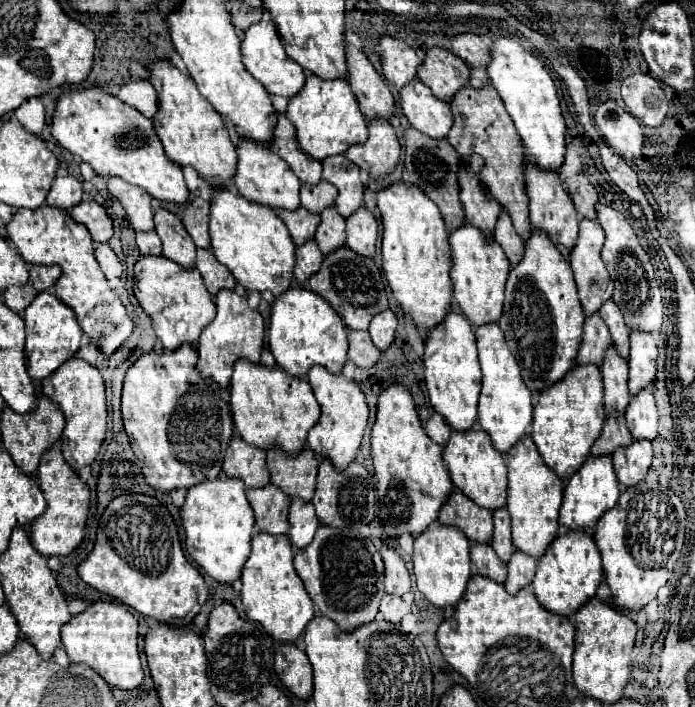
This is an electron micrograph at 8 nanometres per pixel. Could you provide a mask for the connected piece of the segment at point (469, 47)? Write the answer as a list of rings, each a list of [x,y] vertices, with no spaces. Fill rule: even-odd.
[[[472,33],[458,35],[452,39],[452,51],[470,67],[470,85],[474,89],[490,83],[486,75],[486,63],[490,63],[490,45],[486,37],[480,39]]]

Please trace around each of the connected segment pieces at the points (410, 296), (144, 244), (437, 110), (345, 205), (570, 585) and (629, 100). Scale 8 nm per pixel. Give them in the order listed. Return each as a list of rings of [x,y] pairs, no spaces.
[[[396,183],[380,193],[378,195],[378,207],[380,207],[380,213],[382,213],[382,225],[384,225],[384,233],[382,233],[382,267],[384,267],[384,273],[386,273],[386,279],[388,279],[388,285],[396,297],[396,303],[398,307],[402,309],[402,313],[412,321],[412,325],[424,333],[422,337],[426,337],[426,333],[430,329],[434,329],[438,323],[442,323],[442,319],[446,319],[446,315],[450,313],[452,309],[452,283],[450,283],[450,243],[448,243],[448,229],[444,225],[444,219],[442,219],[442,213],[438,211],[438,207],[418,189],[418,187],[406,187],[404,183]]]
[[[156,231],[136,233],[136,245],[142,255],[162,255],[162,243],[160,243]]]
[[[412,81],[400,89],[400,107],[408,117],[408,123],[432,139],[446,139],[450,125],[454,123],[450,107],[434,97],[420,81]]]
[[[344,155],[326,157],[322,161],[324,173],[322,177],[336,185],[340,195],[336,199],[336,209],[342,217],[350,217],[358,207],[364,207],[364,183],[360,177],[360,169],[350,163]]]
[[[570,531],[564,537],[556,537],[554,543],[548,547],[546,555],[540,557],[532,581],[532,591],[546,611],[570,617],[582,605],[586,605],[590,597],[596,595],[600,583],[602,583],[602,561],[594,539],[586,531]]]
[[[634,73],[622,81],[622,99],[630,115],[634,115],[642,125],[658,127],[662,125],[668,101],[660,87],[660,81],[648,73]]]

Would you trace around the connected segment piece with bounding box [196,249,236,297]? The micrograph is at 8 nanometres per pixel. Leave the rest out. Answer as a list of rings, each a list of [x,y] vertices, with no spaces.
[[[198,249],[198,263],[196,269],[200,271],[200,275],[204,277],[206,289],[210,291],[210,295],[218,295],[220,289],[232,289],[236,287],[234,277],[230,275],[230,271],[226,271],[226,267],[222,267],[222,263],[218,263],[218,259],[214,259],[214,255],[206,249]]]

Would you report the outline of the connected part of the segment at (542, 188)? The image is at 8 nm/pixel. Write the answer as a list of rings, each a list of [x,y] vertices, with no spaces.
[[[532,163],[526,165],[526,187],[530,197],[530,223],[534,229],[544,231],[556,247],[560,247],[564,253],[570,253],[578,239],[578,213],[574,211],[574,203],[570,195],[564,191],[562,181],[552,171],[542,171],[540,167],[534,167]]]

